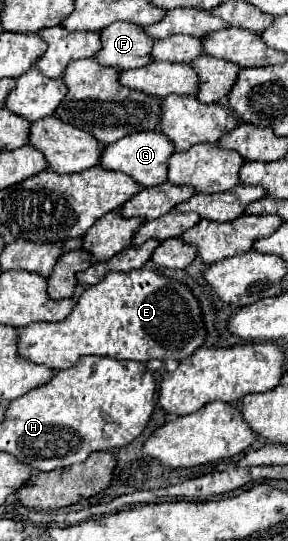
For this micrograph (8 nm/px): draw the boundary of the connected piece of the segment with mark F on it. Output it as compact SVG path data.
M112 23L102 31L102 49L98 53L100 65L138 69L152 63L152 47L156 39L148 37L142 27L134 23Z

